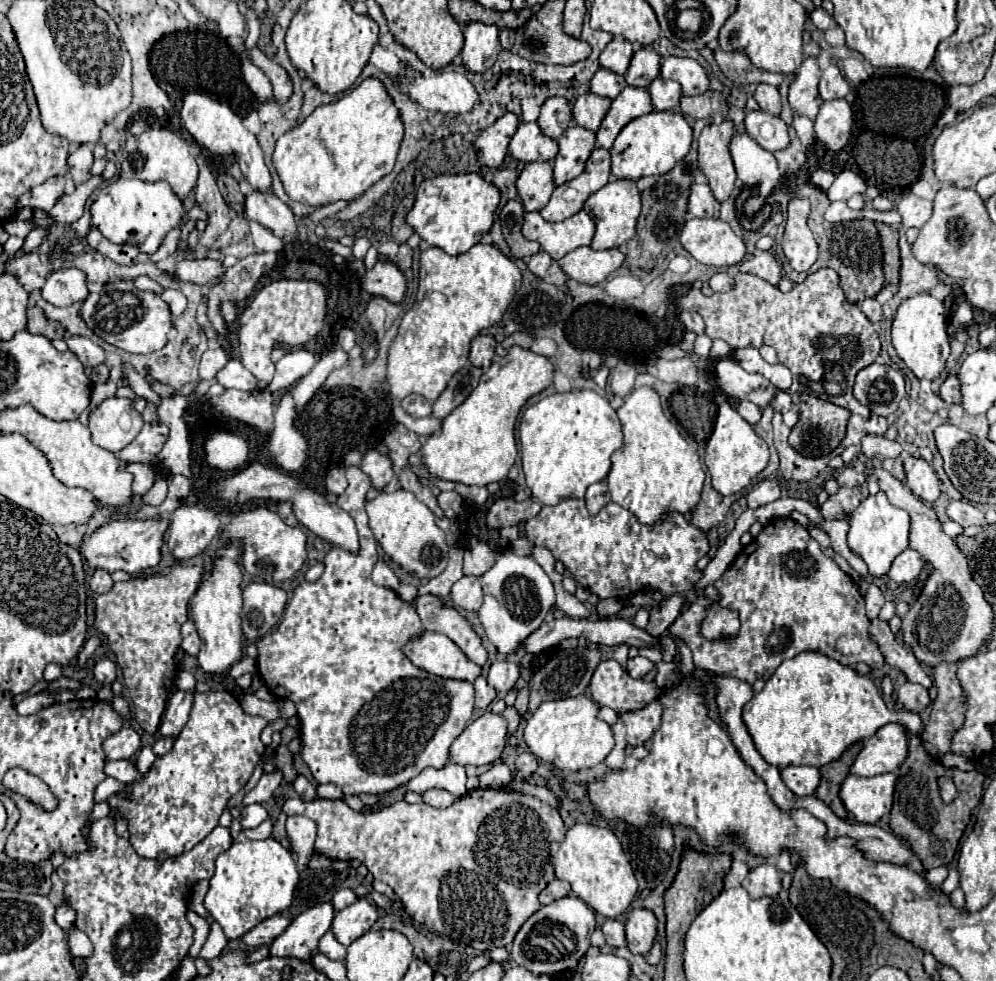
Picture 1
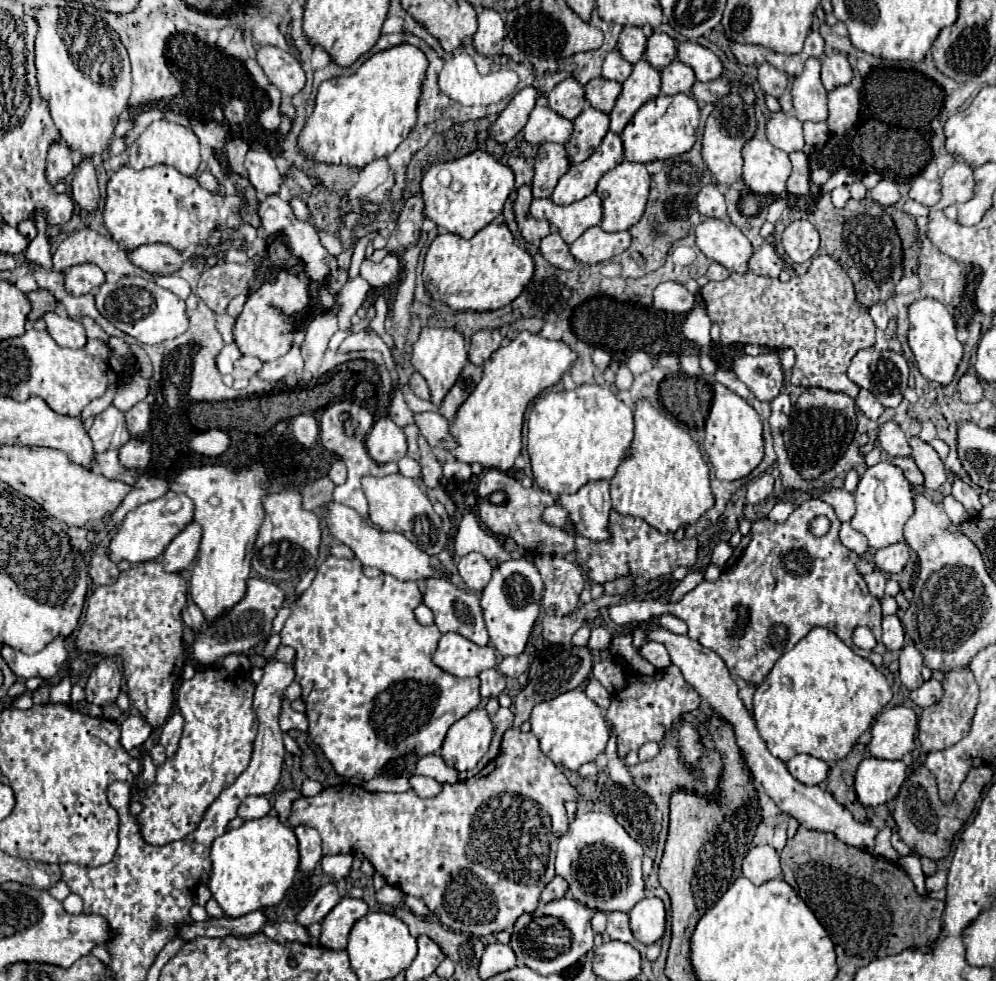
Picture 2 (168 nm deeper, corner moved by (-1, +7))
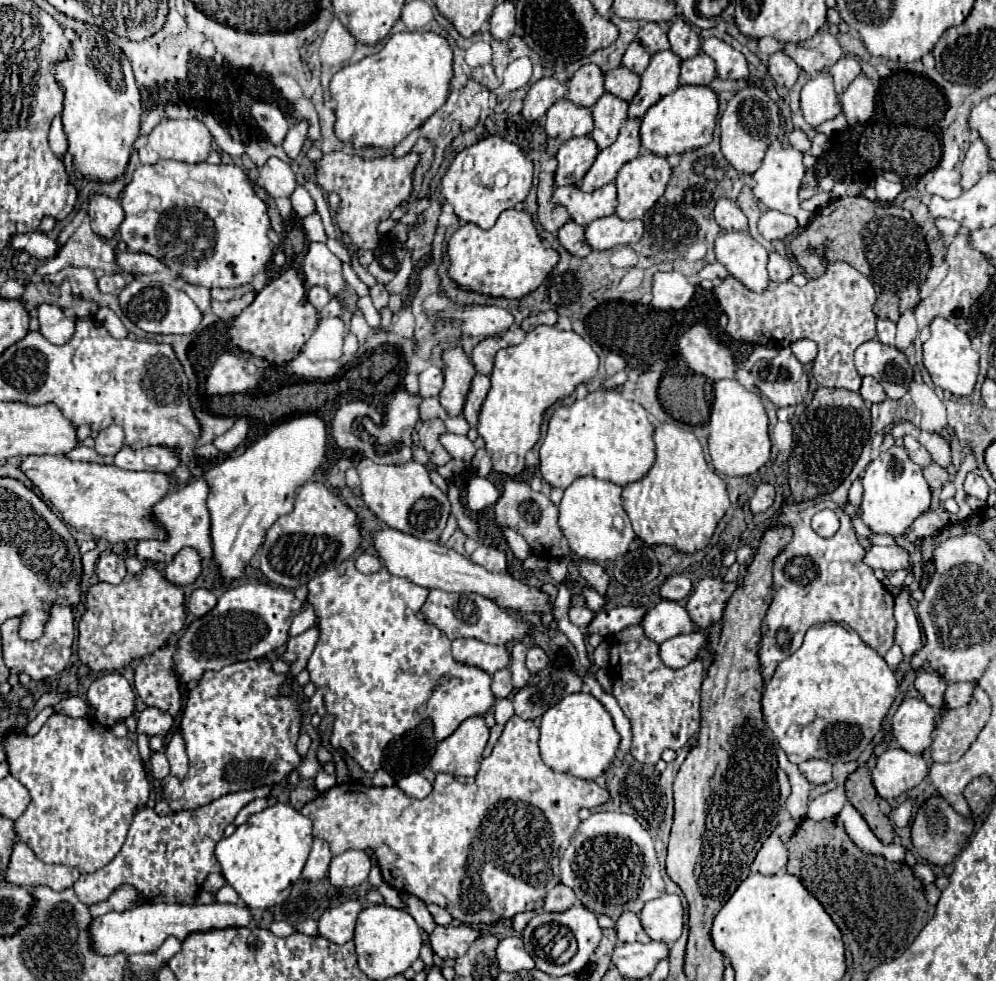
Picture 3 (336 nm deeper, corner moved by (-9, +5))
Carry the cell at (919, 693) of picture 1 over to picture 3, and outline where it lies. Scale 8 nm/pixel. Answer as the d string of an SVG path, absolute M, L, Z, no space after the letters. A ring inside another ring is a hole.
M948 683L944 691L944 707L954 709L966 705L972 699L972 687L974 683Z

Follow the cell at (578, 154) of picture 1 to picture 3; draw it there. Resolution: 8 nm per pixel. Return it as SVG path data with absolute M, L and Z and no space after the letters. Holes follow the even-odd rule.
M604 93L596 101L596 105L592 107L594 129L590 137L596 141L598 149L606 149L616 141L618 131L626 121L626 111L628 111L628 101L616 99L614 95Z

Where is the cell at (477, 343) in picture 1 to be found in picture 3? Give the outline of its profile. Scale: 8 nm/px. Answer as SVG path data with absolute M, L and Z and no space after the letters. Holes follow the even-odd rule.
M494 335L494 337L480 341L472 351L472 361L476 365L476 371L490 375L492 367L494 367L494 357L502 347L508 347L508 343L500 335Z

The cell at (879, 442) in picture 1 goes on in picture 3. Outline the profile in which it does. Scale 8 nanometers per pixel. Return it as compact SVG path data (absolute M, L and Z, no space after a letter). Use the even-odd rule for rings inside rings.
M904 435L902 439L904 439L904 447L906 447L910 459L912 459L916 465L924 467L924 465L928 465L928 463L932 461L930 455L928 455L928 451L926 451L926 449L924 449L912 435Z

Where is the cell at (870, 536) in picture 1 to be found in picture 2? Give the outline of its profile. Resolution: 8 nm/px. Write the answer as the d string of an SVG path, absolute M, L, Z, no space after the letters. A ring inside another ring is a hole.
M880 461L868 467L860 477L854 497L856 497L856 515L852 517L850 523L856 531L868 537L868 543L872 549L882 549L904 539L902 529L914 513L914 501L912 501L914 495L912 495L910 483L906 481L898 465L892 465L890 461Z

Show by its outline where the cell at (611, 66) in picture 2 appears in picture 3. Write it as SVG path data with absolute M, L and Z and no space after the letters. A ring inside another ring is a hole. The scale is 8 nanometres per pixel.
M632 41L622 57L622 65L636 75L644 73L644 69L648 67L648 61L650 61L650 55L638 41Z

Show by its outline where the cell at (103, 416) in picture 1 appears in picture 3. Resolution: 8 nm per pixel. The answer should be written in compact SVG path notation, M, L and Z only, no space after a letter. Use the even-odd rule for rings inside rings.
M110 425L98 433L94 449L104 457L114 457L124 445L124 429L120 425Z

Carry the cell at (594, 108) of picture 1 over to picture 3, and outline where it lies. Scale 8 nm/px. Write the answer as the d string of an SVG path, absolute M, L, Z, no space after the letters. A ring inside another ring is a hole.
M626 67L612 69L604 75L604 91L610 95L616 95L624 101L630 101L640 87L640 77Z

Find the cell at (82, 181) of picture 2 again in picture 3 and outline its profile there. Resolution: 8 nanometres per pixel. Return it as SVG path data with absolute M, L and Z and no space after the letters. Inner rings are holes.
M90 195L88 215L92 219L92 229L106 239L112 239L124 219L124 211L118 199L110 199L108 195Z

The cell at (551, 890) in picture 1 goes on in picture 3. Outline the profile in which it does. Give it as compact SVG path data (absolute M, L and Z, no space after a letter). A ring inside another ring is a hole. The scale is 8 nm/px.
M558 883L552 891L548 891L546 901L544 901L544 909L546 911L566 911L568 907L572 907L576 903L576 895L570 887Z

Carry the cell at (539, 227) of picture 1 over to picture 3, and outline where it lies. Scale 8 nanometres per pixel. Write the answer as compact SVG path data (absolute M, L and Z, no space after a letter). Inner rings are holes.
M608 183L592 193L582 193L576 185L558 187L552 195L552 203L566 207L574 223L588 227L592 221L616 211L616 187L614 183Z

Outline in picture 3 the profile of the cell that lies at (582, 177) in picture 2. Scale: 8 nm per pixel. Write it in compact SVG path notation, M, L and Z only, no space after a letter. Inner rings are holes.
M628 119L622 125L616 143L612 143L610 147L606 147L604 151L598 153L594 165L588 169L588 173L582 177L582 181L578 185L584 193L592 193L592 191L604 187L606 183L612 183L616 173L620 171L620 167L638 157L638 153L640 153L638 127L640 127L638 119Z

